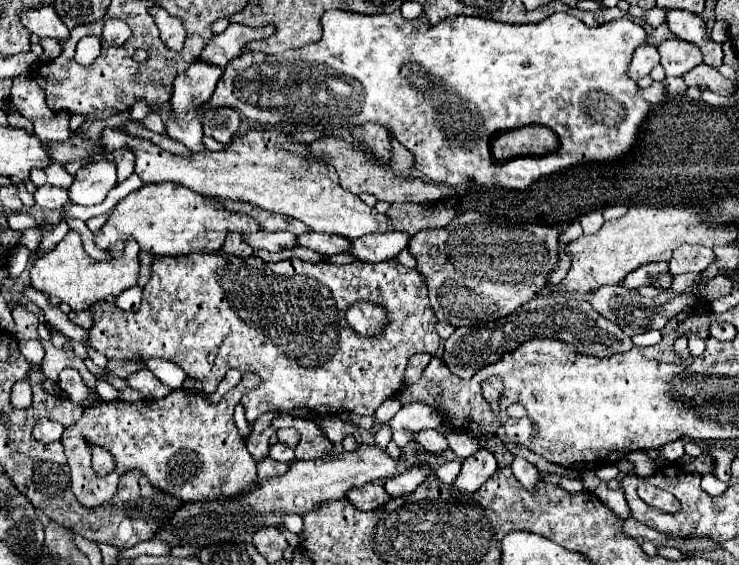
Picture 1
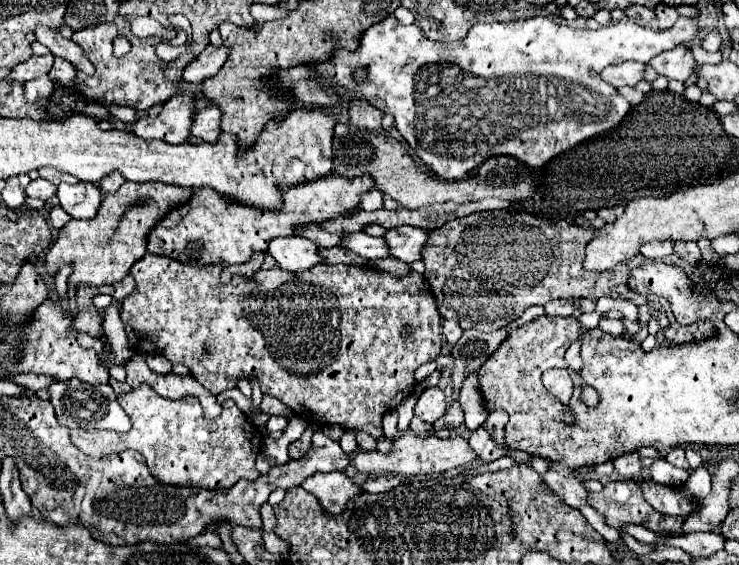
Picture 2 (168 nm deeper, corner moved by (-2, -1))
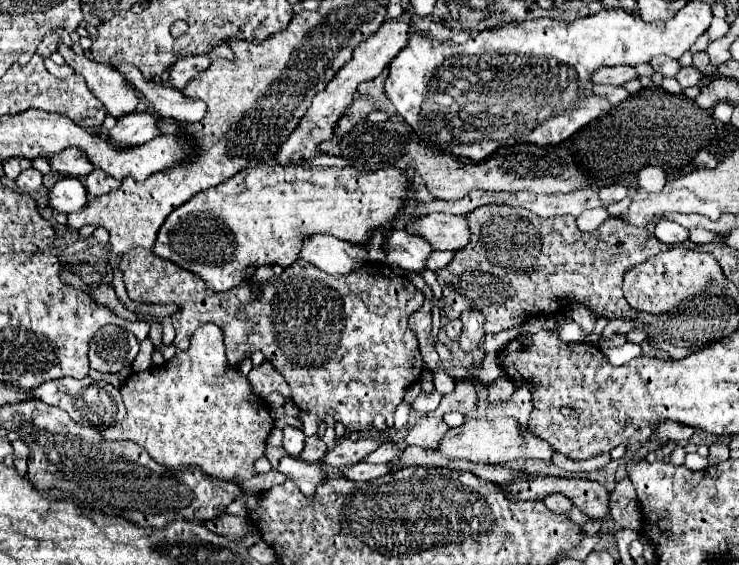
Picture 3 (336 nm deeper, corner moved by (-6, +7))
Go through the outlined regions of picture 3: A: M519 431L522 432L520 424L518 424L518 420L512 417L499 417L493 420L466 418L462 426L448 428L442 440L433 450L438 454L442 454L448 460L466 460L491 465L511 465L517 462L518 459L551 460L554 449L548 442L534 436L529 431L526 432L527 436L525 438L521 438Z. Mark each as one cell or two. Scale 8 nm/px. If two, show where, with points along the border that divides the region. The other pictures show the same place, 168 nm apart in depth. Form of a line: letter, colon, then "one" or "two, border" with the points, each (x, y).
A: one

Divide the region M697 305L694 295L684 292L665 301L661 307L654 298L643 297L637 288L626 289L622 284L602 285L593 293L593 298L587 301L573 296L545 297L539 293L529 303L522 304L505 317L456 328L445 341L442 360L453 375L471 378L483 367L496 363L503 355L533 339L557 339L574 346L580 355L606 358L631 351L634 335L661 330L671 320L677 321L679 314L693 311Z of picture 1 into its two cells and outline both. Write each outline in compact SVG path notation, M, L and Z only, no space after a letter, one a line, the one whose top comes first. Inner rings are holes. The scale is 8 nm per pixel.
M608 284L598 287L595 293L593 293L593 298L590 299L590 302L597 313L605 317L608 321L613 321L613 323L619 325L621 330L627 333L627 335L630 335L631 338L634 335L646 333L650 330L661 330L671 320L677 321L679 314L684 314L688 310L693 311L698 305L698 301L694 298L694 295L684 292L665 301L663 307L661 307L661 305L655 303L654 298L643 297L637 288L626 289L622 284Z
M539 293L529 300L529 303L522 304L505 317L469 327L456 328L445 341L442 360L453 375L459 378L471 378L483 367L496 363L503 355L517 350L517 347L533 339L557 339L569 346L574 346L580 355L599 358L626 353L634 346L630 335L624 333L619 325L597 313L591 306L590 300L583 301L573 296L545 297Z

